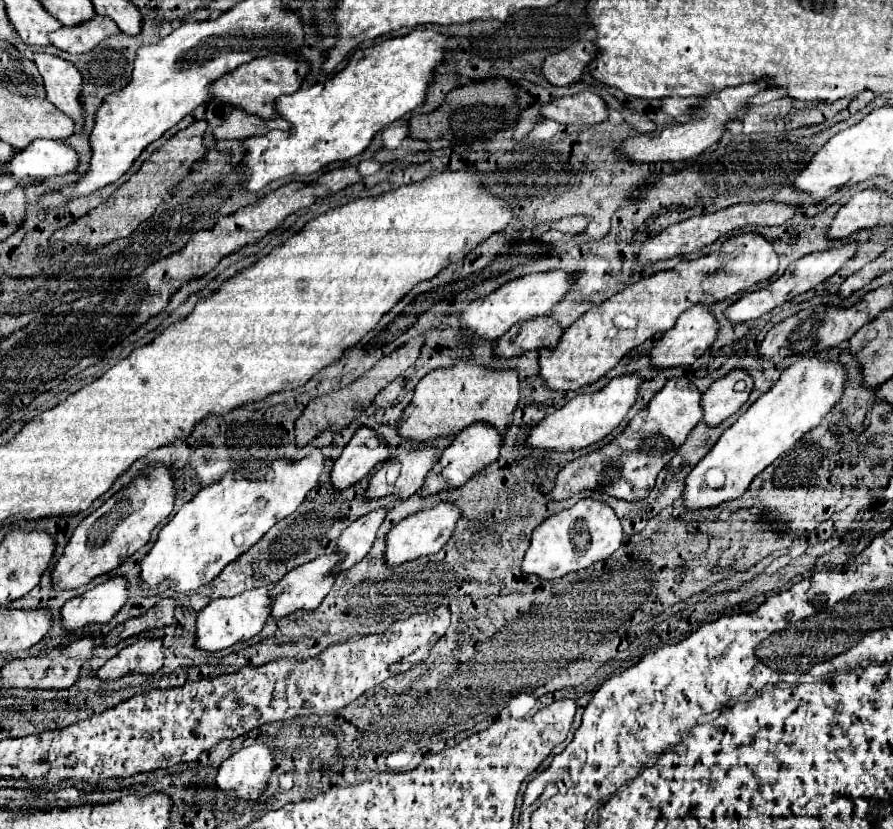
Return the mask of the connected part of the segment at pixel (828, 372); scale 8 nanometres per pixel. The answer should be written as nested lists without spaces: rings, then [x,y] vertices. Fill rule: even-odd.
[[[818,355],[796,359],[782,371],[780,379],[770,391],[756,399],[756,403],[728,427],[712,451],[686,477],[684,501],[688,509],[714,507],[728,499],[746,493],[752,477],[774,463],[788,451],[796,439],[820,425],[820,421],[840,403],[846,387],[848,371],[840,361],[826,361]]]

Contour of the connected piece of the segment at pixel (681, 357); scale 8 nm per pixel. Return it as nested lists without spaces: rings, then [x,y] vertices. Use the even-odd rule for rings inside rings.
[[[696,303],[690,309],[686,309],[678,317],[676,325],[670,331],[666,331],[662,335],[662,339],[658,339],[656,345],[652,347],[652,351],[650,351],[652,365],[660,367],[660,369],[664,369],[664,367],[690,367],[702,353],[706,353],[708,347],[716,341],[718,329],[720,329],[712,309],[714,309],[714,305],[710,305],[710,303]]]

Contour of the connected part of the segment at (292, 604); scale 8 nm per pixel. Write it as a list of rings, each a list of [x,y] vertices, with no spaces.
[[[344,553],[324,555],[320,559],[310,561],[308,565],[300,565],[300,567],[292,569],[292,573],[286,573],[284,579],[274,585],[276,601],[274,601],[274,607],[272,607],[272,617],[280,619],[280,617],[286,617],[294,611],[298,611],[298,609],[306,609],[306,611],[316,609],[322,603],[322,599],[328,595],[328,591],[332,589],[334,579],[336,579],[336,575],[332,575],[332,573],[334,573],[334,567],[342,561],[342,557],[344,557]]]

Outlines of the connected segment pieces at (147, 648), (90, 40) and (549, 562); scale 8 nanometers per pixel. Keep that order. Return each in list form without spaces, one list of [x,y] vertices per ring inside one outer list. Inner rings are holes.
[[[138,639],[136,643],[124,647],[118,655],[110,657],[96,675],[100,679],[116,679],[130,671],[156,673],[164,665],[164,651],[162,639]]]
[[[94,15],[92,21],[84,21],[72,27],[60,27],[58,31],[50,33],[50,43],[66,53],[88,53],[94,49],[104,37],[116,33],[116,23],[106,15]]]
[[[580,499],[574,507],[564,509],[552,517],[546,517],[534,531],[530,547],[522,561],[524,573],[534,573],[544,581],[560,579],[570,571],[580,571],[592,563],[610,557],[622,543],[624,533],[614,509],[596,499]]]

